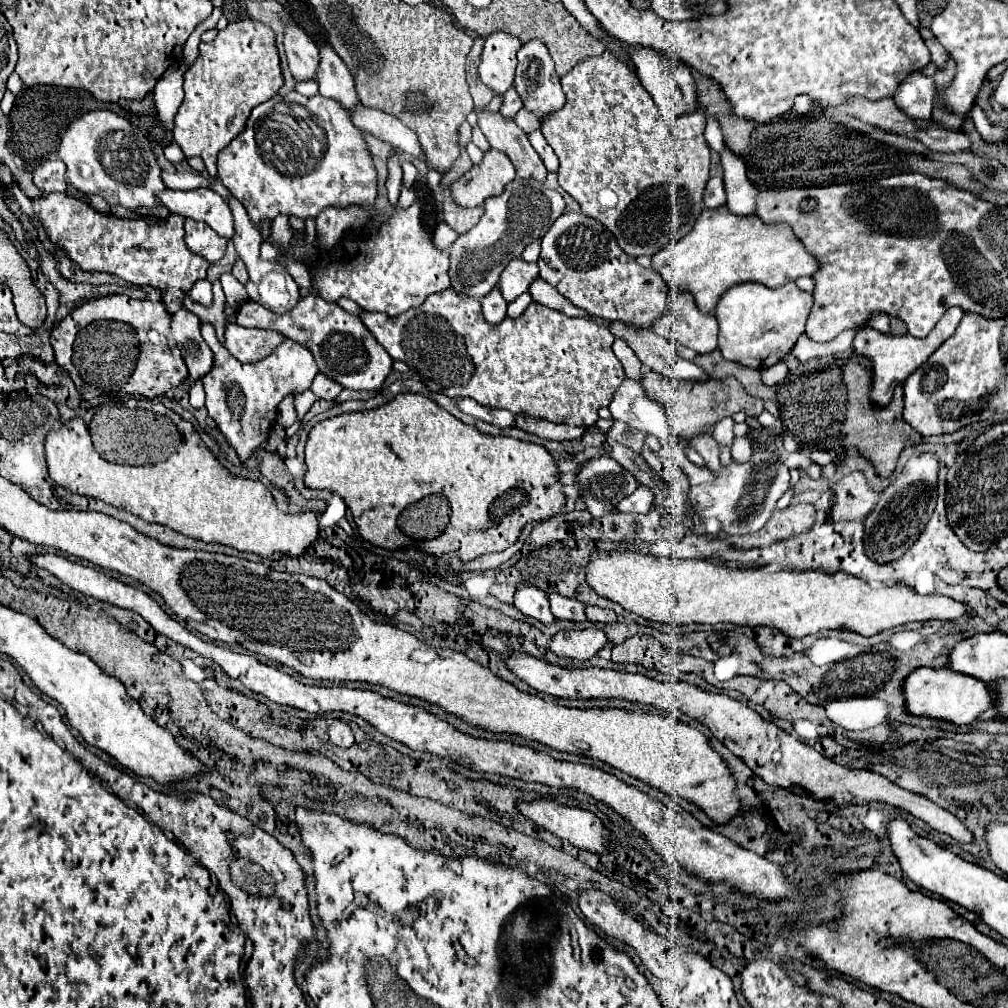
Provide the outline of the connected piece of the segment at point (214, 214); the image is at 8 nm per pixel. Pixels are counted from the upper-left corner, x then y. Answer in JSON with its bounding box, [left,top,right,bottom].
[157,187,235,239]

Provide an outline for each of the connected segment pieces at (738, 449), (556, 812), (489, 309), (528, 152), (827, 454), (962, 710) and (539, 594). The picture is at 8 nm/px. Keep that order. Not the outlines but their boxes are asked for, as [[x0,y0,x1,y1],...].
[[731,437,753,463],[519,801,609,853],[481,289,507,325],[479,111,547,183],[809,451,837,467],[903,667,995,725],[513,585,555,625]]

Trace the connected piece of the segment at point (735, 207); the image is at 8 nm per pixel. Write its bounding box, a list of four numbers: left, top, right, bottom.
[721,149,757,215]

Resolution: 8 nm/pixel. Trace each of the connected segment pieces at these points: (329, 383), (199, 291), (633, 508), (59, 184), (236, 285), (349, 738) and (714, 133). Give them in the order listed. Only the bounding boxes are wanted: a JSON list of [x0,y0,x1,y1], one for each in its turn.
[[311,373,341,401],[189,281,213,305],[617,485,653,513],[33,157,67,193],[221,273,249,309],[329,719,353,747],[705,117,725,153]]

